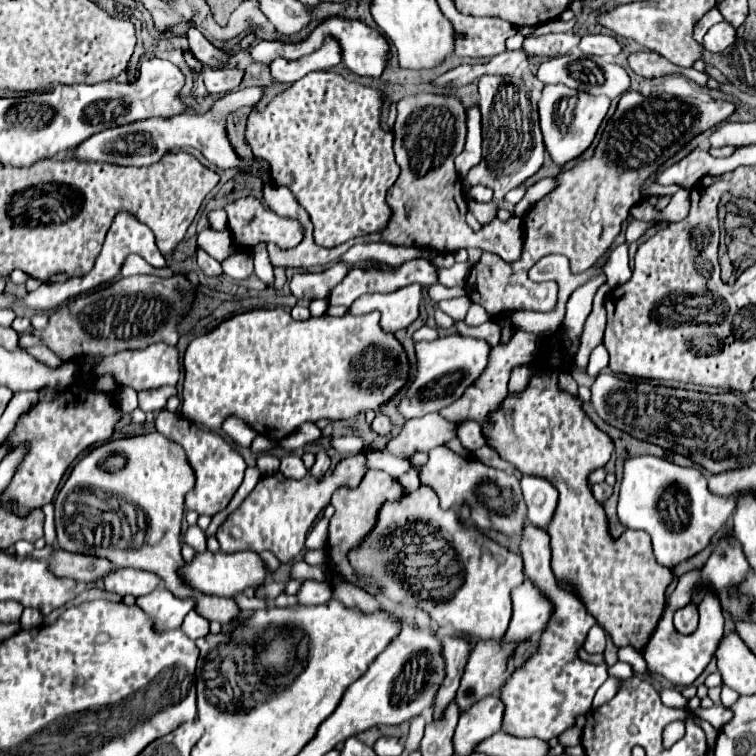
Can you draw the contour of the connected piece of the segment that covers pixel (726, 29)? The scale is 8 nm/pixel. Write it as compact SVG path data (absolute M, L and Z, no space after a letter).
M722 20L720 24L712 26L712 30L704 36L704 42L706 42L706 48L710 52L722 52L726 50L730 44L734 44L736 40L736 28L730 26L726 20Z

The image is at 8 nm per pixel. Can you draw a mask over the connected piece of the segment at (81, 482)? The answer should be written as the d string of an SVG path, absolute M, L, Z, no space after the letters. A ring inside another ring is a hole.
M150 432L150 434L142 434L142 436L130 436L130 438L118 438L118 440L110 440L94 450L90 450L72 470L70 478L66 480L64 488L60 490L66 490L66 492L60 492L54 500L56 504L56 532L58 532L58 546L62 550L68 550L68 552L78 552L80 548L80 554L96 554L96 556L102 556L110 560L111 564L116 568L134 568L138 570L148 570L148 572L154 572L162 578L164 586L174 594L174 596L180 596L180 598L186 598L188 594L194 594L196 598L196 612L200 616L204 616L206 620L216 620L220 622L222 626L224 624L230 624L238 614L240 614L240 608L236 604L234 598L218 598L218 596L212 596L212 594L198 594L198 590L190 590L190 586L186 586L186 582L182 582L182 578L178 578L178 570L182 566L186 566L184 558L182 558L182 518L184 518L184 496L188 490L194 488L194 470L192 466L186 462L186 452L182 450L182 446L170 442L170 438L166 438L164 434L158 434L158 432ZM100 492L108 492L108 494L116 494L116 496L122 496L126 498L130 504L138 506L144 514L146 514L146 520L148 520L148 530L146 530L146 542L136 548L136 550L115 550L112 547L114 542L110 542L110 546L102 546L102 538L100 538L100 528L102 524L96 524L98 522L98 508L96 508L96 494Z

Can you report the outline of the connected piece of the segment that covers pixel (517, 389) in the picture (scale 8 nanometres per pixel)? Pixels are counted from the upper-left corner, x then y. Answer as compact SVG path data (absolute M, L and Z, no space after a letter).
M522 364L522 366L516 366L514 372L510 374L510 382L508 382L508 392L510 394L520 394L522 390L526 390L530 378L532 378L532 370L528 364Z

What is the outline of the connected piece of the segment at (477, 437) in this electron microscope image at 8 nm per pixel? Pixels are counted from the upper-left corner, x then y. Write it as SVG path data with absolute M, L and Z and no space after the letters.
M464 422L462 426L458 426L458 438L468 450L478 450L486 444L482 424L478 424L478 422Z

